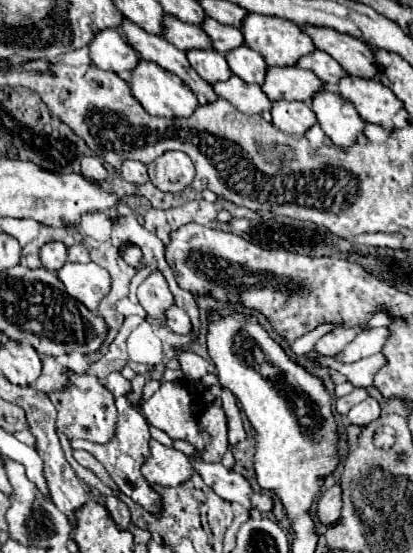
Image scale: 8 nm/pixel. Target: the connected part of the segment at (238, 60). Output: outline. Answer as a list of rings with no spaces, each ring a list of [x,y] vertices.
[[[239,46],[235,50],[229,50],[225,54],[225,58],[227,58],[231,72],[235,76],[239,76],[241,80],[245,80],[249,84],[261,84],[263,82],[267,64],[265,64],[263,56],[257,54],[255,50],[251,50],[247,46]]]

